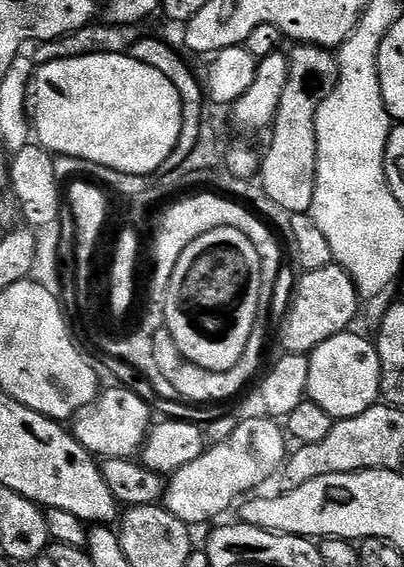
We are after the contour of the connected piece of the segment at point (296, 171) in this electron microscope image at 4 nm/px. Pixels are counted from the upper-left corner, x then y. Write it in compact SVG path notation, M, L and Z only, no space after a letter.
M297 44L292 47L293 51L288 51L287 57L289 59L289 75L287 76L287 88L283 88L283 96L279 96L279 108L273 117L273 124L271 133L268 135L269 147L266 148L265 154L263 150L263 157L261 158L261 169L259 171L260 189L272 201L279 206L280 209L285 209L289 214L309 214L313 209L313 201L315 200L315 184L317 183L317 141L315 140L315 120L319 108L323 104L323 100L327 100L327 96L331 96L331 92L337 86L337 60L332 49L323 46L311 46L308 44Z

